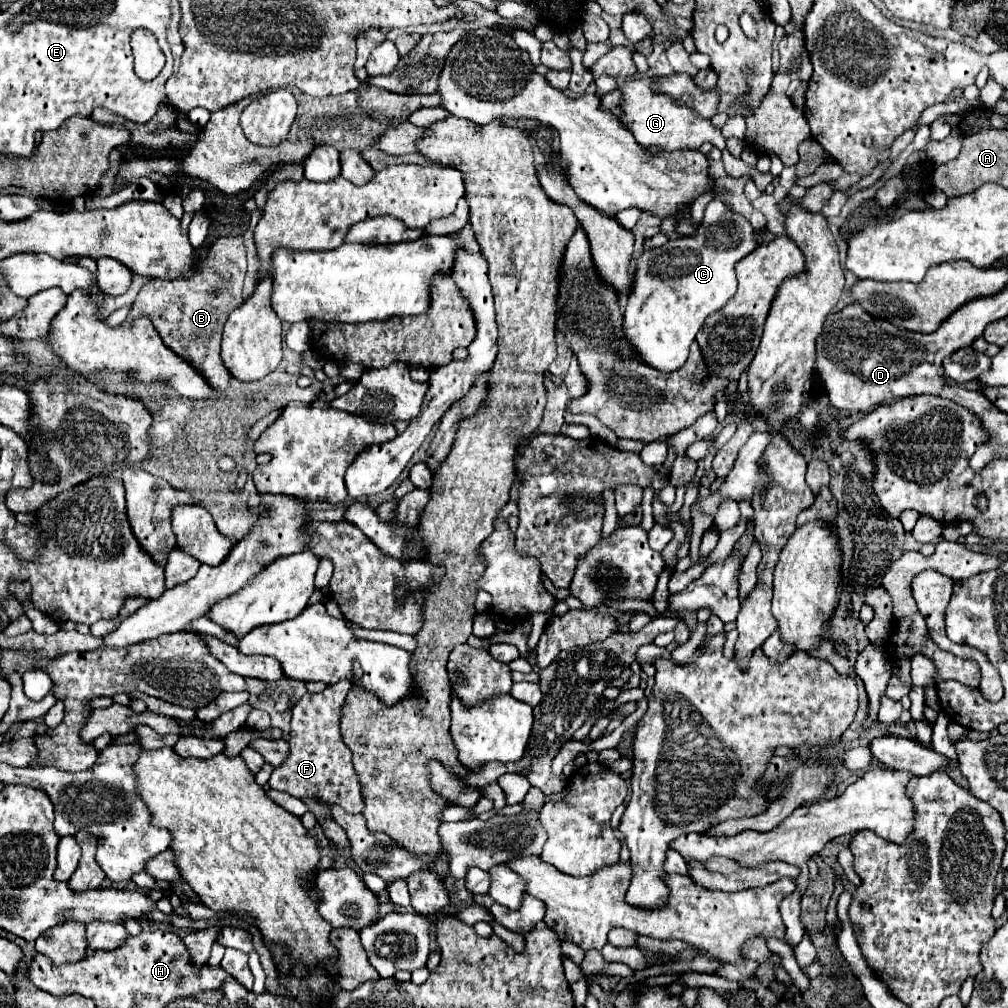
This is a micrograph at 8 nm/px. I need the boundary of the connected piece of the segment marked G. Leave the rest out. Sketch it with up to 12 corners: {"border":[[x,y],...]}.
{"border":[[654,76],[596,78],[598,94],[622,90],[624,126],[638,144],[666,152],[726,138],[668,94]]}

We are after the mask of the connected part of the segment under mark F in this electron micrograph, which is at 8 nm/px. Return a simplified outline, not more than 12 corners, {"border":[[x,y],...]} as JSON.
{"border":[[348,680],[292,708],[270,788],[362,812],[340,716]]}

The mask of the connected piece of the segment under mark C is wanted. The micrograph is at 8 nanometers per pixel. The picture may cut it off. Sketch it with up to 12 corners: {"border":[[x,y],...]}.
{"border":[[716,198],[636,258],[624,332],[662,372],[737,290],[752,224]]}

